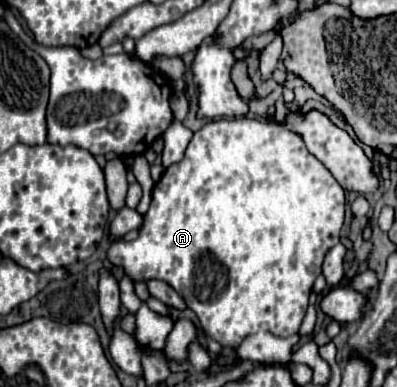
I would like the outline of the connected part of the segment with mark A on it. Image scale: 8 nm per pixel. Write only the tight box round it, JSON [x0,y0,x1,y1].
[107,118,345,348]

